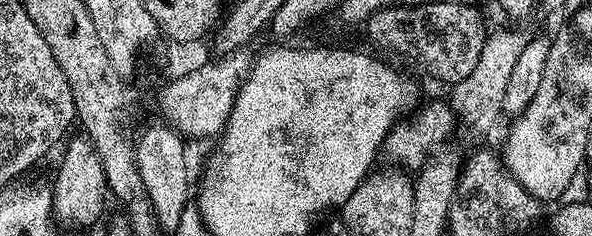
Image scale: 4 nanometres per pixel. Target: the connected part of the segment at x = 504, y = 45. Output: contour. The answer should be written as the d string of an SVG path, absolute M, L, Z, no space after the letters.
M494 30L486 36L486 43L480 52L480 60L476 68L464 80L453 83L454 90L448 95L448 101L454 107L457 121L462 122L470 130L486 130L497 118L503 117L504 91L508 89L508 80L512 76L512 68L516 60L520 60L520 52L524 52L528 34L522 30Z

